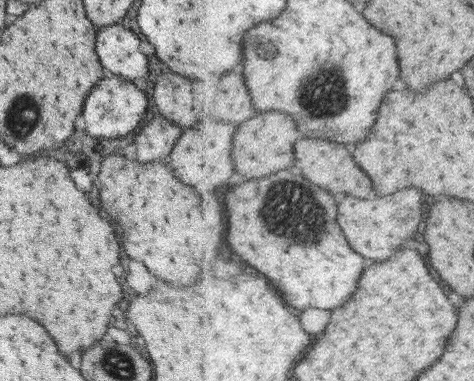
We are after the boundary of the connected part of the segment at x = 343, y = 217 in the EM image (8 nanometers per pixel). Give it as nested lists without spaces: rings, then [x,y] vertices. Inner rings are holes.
[[[406,188],[394,196],[386,198],[372,198],[372,200],[362,200],[356,196],[346,196],[340,204],[340,222],[342,228],[346,230],[346,236],[350,238],[350,244],[354,250],[364,254],[366,258],[374,262],[386,262],[400,248],[406,246],[408,238],[412,238],[420,224],[422,224],[422,210],[424,210],[424,192],[420,188]],[[408,210],[410,210],[410,222],[408,222]]]

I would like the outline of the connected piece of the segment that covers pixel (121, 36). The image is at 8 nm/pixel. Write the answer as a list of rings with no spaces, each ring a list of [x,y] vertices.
[[[121,23],[106,26],[98,32],[96,52],[100,64],[112,74],[132,83],[134,80],[146,80],[148,58],[140,51],[140,39]]]

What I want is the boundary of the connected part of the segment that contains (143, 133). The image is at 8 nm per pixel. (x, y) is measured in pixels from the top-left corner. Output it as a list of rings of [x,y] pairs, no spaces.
[[[156,114],[148,125],[144,126],[133,140],[137,160],[162,160],[170,154],[176,140],[180,138],[180,128],[168,124]]]

